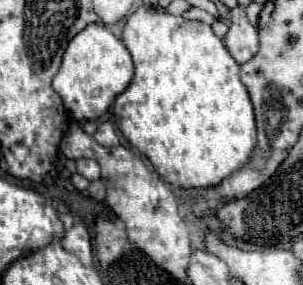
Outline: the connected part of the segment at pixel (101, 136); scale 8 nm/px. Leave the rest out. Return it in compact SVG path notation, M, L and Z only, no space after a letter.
M109 121L99 123L93 139L95 139L99 145L103 145L103 147L115 147L115 145L119 145L117 131L115 131L115 127L113 127Z

